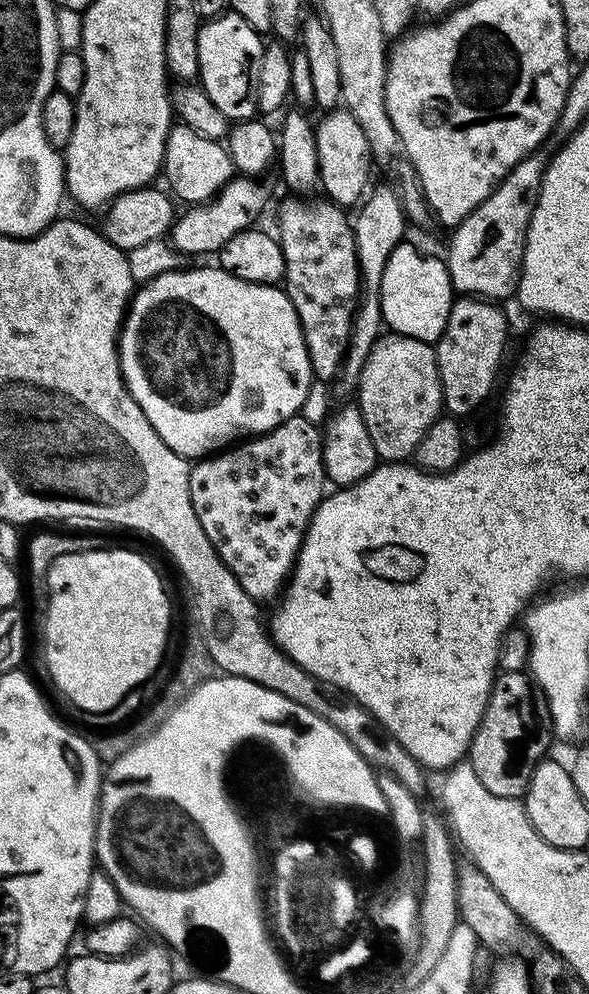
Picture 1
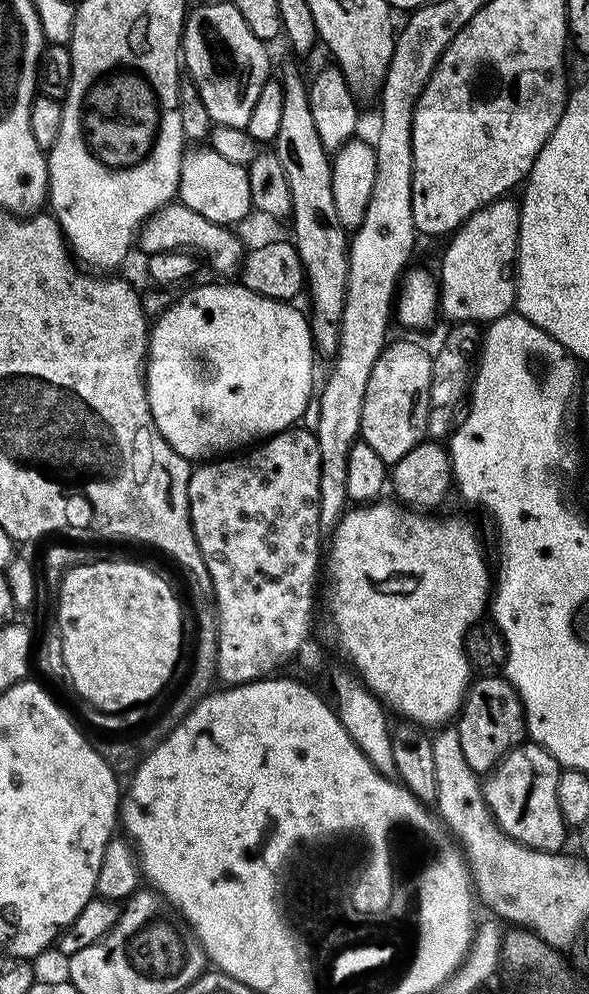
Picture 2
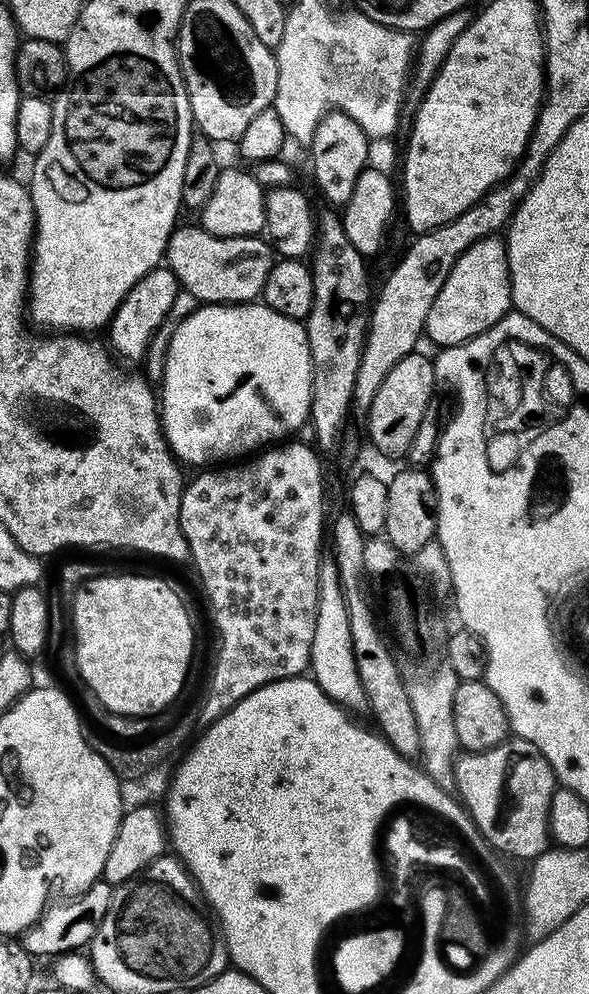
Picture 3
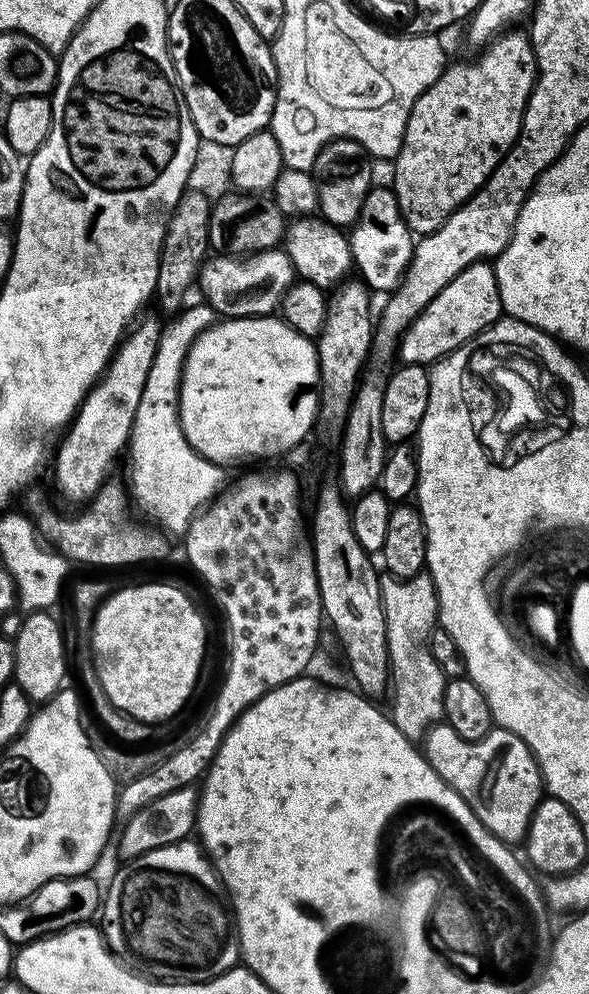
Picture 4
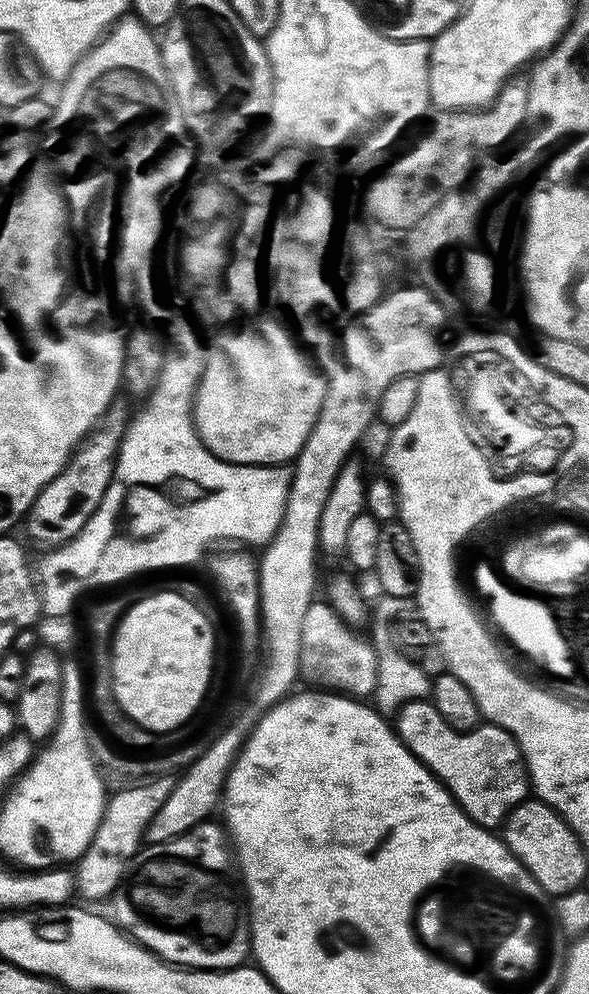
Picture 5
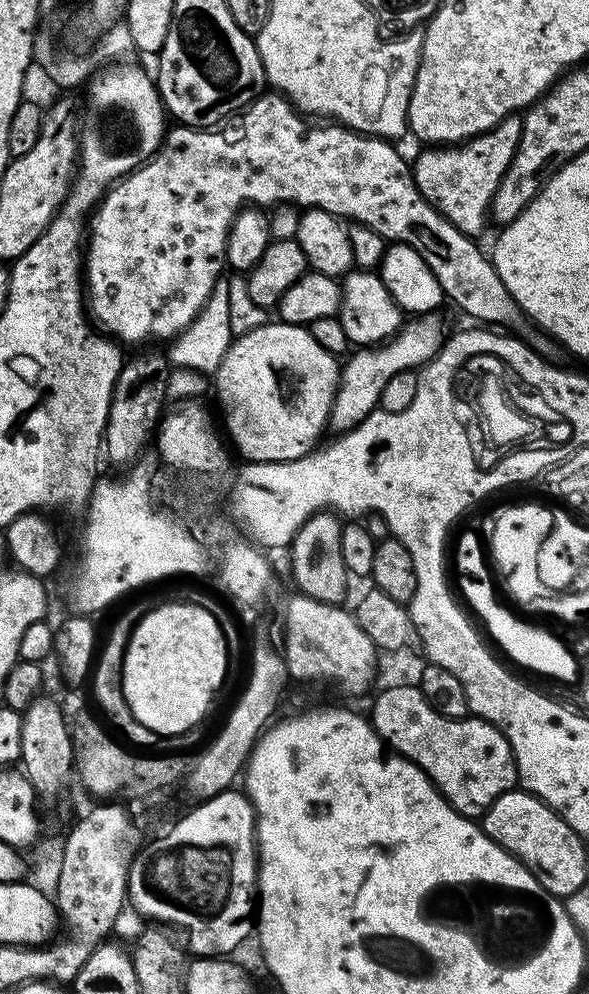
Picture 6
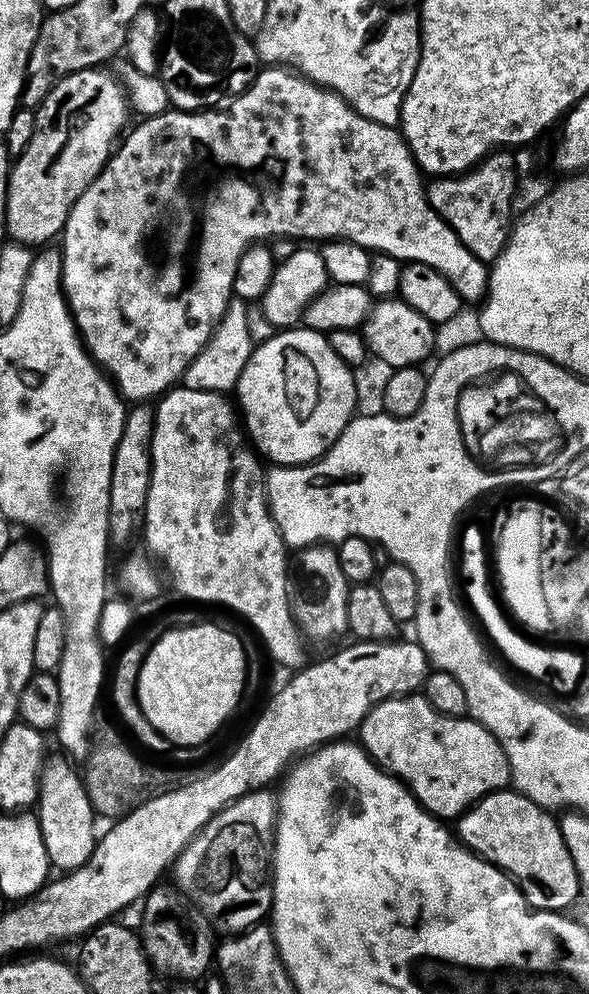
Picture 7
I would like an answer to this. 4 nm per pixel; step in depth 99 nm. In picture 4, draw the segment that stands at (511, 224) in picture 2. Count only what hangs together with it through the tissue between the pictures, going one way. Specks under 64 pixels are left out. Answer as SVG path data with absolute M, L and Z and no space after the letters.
M474 263L458 274L411 324L401 336L397 355L406 364L431 365L496 323L503 312L493 265Z

